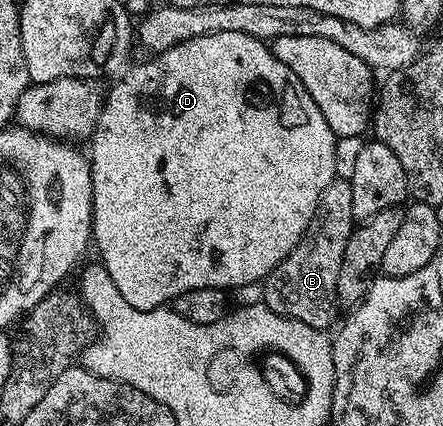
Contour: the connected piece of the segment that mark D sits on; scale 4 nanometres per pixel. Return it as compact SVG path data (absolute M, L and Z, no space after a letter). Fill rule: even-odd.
M207 34L203 38L191 38L171 46L171 50L145 58L142 64L130 63L125 71L112 81L105 92L105 105L95 126L91 143L87 148L93 170L93 235L92 243L105 265L115 290L131 302L131 306L146 312L152 308L164 308L179 294L187 290L199 290L206 286L243 288L246 284L260 285L264 277L291 254L307 230L319 198L327 186L337 179L338 138L332 132L323 113L311 98L306 86L295 76L290 66L284 65L264 40L256 40L247 34Z

